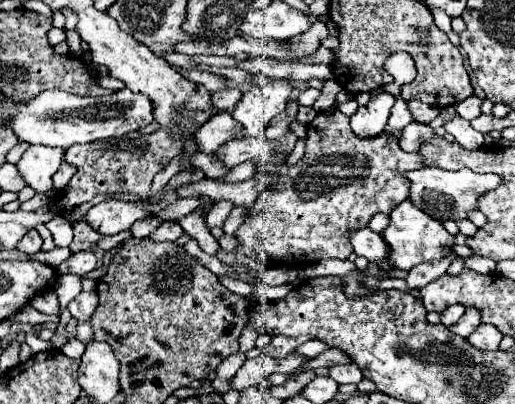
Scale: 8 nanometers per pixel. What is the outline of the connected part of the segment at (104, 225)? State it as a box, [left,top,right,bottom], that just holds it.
[85,192,177,236]

